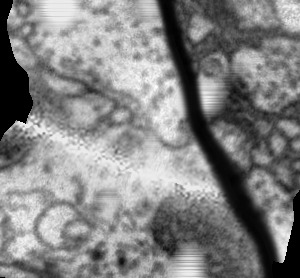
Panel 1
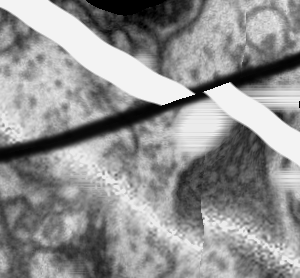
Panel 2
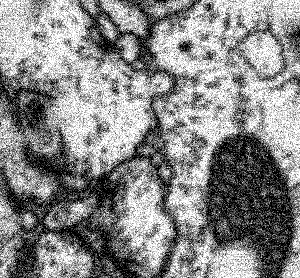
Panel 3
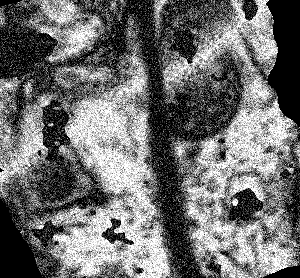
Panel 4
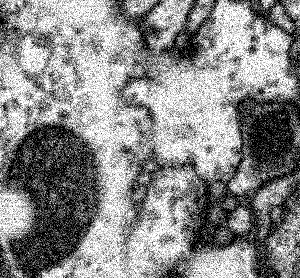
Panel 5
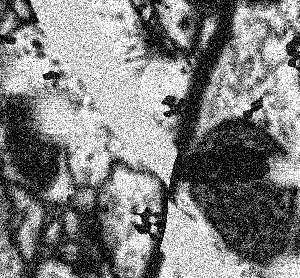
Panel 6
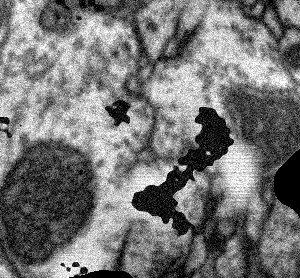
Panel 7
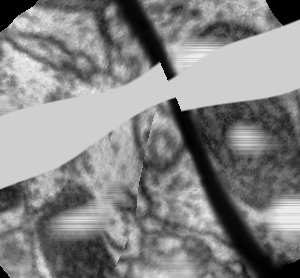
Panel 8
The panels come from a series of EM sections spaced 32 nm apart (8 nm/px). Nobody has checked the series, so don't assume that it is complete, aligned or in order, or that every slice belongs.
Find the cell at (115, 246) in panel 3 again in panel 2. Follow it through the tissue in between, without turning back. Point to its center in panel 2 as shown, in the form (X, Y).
(120, 235)

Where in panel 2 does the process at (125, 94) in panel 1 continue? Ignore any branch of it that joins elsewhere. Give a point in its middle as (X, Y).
(42, 100)

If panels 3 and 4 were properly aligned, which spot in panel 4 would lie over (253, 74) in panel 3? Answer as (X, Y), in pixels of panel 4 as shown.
(222, 186)

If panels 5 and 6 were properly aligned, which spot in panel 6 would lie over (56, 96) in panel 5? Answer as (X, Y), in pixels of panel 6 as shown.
(240, 90)

